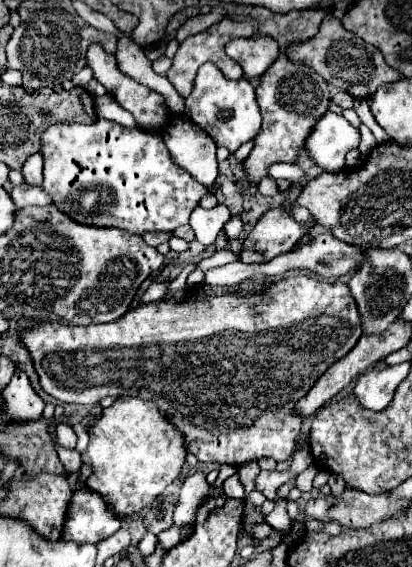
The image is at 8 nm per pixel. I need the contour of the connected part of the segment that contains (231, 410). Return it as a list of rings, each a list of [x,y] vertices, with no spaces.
[[[293,276],[275,282],[271,288],[263,290],[261,294],[253,296],[207,296],[205,302],[153,302],[153,304],[141,304],[121,318],[109,322],[109,324],[97,324],[97,326],[69,326],[69,324],[59,324],[59,322],[45,322],[37,328],[23,330],[21,338],[25,346],[29,348],[35,370],[41,378],[41,386],[47,394],[51,394],[55,400],[61,402],[75,402],[75,404],[95,404],[105,396],[139,396],[143,400],[153,400],[161,414],[183,434],[187,452],[195,454],[199,462],[217,462],[217,464],[233,464],[241,466],[247,460],[259,460],[263,456],[269,456],[277,462],[285,462],[293,456],[295,446],[297,446],[297,436],[301,430],[301,418],[293,416],[291,410],[297,404],[299,398],[303,398],[309,388],[317,382],[317,378],[339,358],[343,358],[359,340],[361,328],[359,328],[359,312],[357,306],[351,298],[349,286],[343,282],[321,282],[317,278],[307,278],[307,276]]]

